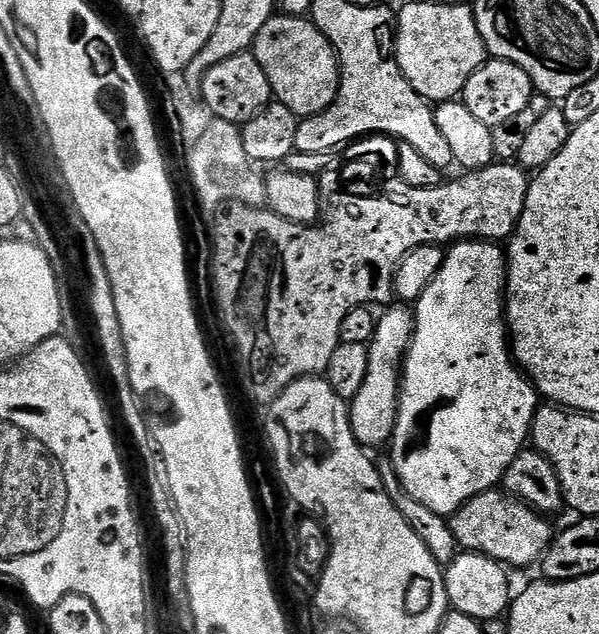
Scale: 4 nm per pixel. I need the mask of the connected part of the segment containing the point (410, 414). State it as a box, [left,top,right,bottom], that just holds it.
[389,241,541,518]

